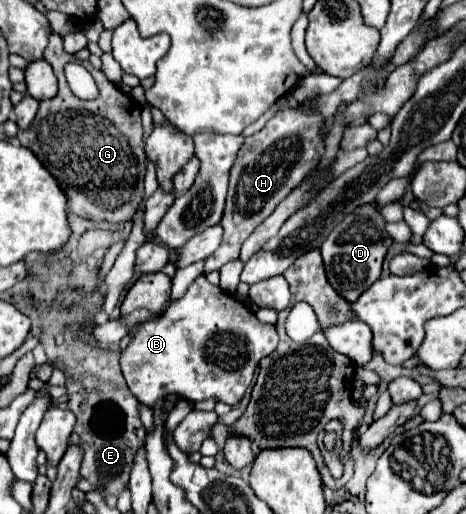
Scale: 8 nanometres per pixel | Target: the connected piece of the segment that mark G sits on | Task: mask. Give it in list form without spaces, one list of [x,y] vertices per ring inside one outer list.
[[[54,35],[48,39],[44,49],[44,59],[52,65],[58,77],[58,95],[54,99],[40,101],[40,109],[26,131],[18,133],[18,141],[28,147],[38,161],[48,169],[48,173],[60,183],[60,189],[68,197],[68,211],[82,219],[90,221],[126,221],[132,219],[138,205],[144,199],[144,141],[142,141],[142,123],[140,111],[142,105],[132,97],[124,95],[112,81],[104,77],[102,71],[94,69],[90,61],[82,61],[84,67],[90,69],[96,85],[100,87],[100,95],[94,101],[82,101],[72,95],[66,79],[64,65],[70,61],[78,61],[74,55],[64,51],[62,37]]]

